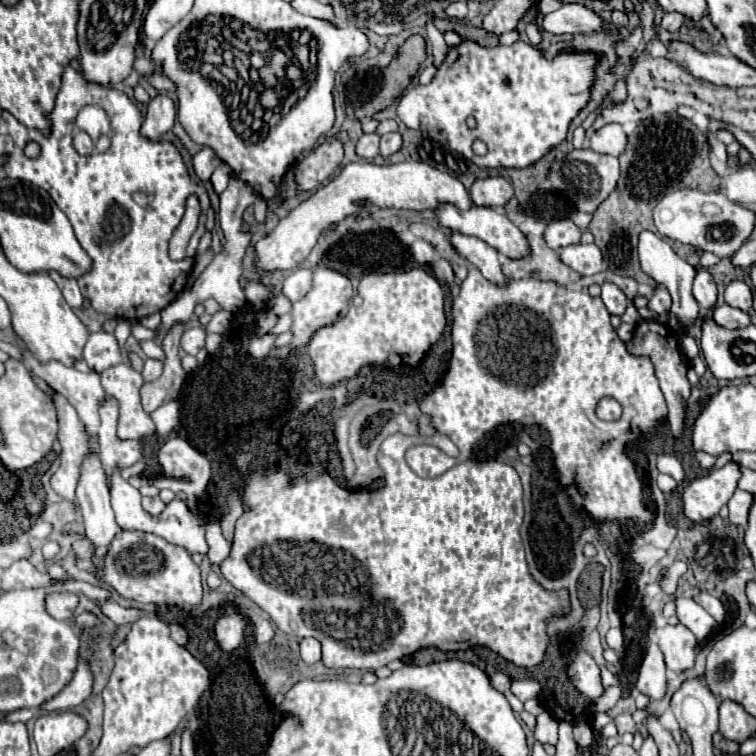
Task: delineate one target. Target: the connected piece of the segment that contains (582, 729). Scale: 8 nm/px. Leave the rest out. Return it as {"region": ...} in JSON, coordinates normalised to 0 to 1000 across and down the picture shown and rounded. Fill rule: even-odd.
{"region":[[[767,954],[767,956],[762,956],[762,962],[759,962],[759,978],[765,980],[765,985],[767,988],[778,988],[778,985],[783,985],[783,964],[772,956],[772,954]]]}

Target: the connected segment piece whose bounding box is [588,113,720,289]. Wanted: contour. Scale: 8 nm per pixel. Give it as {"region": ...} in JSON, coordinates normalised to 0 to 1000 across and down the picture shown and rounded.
{"region":[[[889,149],[873,157],[857,157],[831,179],[831,194],[820,205],[820,237],[812,255],[788,276],[780,306],[796,329],[799,348],[817,364],[836,366],[844,374],[870,380],[847,353],[841,321],[847,306],[868,306],[862,276],[876,255],[918,247],[926,253],[952,253],[952,231],[939,218],[939,189],[934,179],[910,157]]]}

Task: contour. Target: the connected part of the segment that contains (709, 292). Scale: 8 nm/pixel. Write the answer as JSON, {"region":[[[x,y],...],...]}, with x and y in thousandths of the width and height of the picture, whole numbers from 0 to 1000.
{"region":[[[923,356],[915,385],[918,385],[918,393],[921,393],[929,411],[939,411],[939,409],[947,406],[950,382],[947,382],[947,374],[944,374],[942,364],[934,356]]]}

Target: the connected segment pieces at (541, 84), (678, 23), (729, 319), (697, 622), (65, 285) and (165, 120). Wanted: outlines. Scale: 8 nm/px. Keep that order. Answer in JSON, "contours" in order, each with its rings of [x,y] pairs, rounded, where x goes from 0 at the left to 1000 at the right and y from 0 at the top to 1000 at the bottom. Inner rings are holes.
{"contours":[[[[619,52],[593,67],[587,83],[579,89],[579,97],[566,112],[550,112],[548,118],[532,126],[526,136],[526,155],[542,171],[579,168],[590,173],[595,194],[611,202],[624,216],[630,216],[632,221],[696,224],[749,184],[757,157],[780,136],[780,120],[788,110],[786,86],[794,81],[796,73],[799,70],[791,67],[746,65],[738,67],[730,78],[722,78],[722,70],[717,65],[688,52],[677,60],[656,62],[638,62],[630,54]],[[619,155],[630,157],[627,171],[619,171]],[[630,184],[646,192],[646,202],[640,208],[630,208],[630,202],[624,200],[624,189]]],[[[881,17],[878,25],[876,25],[876,38],[881,41],[897,41],[905,30],[905,20],[897,20],[897,17]]],[[[950,403],[942,414],[944,425],[955,433],[963,433],[963,435],[976,435],[976,433],[989,433],[995,430],[995,422],[987,411],[981,409],[974,409],[974,406],[966,406],[966,403]]],[[[897,790],[894,792],[894,808],[897,808],[894,813],[897,813],[899,824],[907,827],[921,840],[923,848],[931,848],[950,829],[944,816],[937,808],[931,808],[918,792]]],[[[69,361],[69,369],[74,372],[74,377],[79,380],[82,385],[82,393],[87,396],[87,401],[95,406],[95,409],[108,409],[111,406],[111,393],[103,382],[103,374],[98,369],[87,369],[87,366],[79,366],[77,361]]],[[[209,126],[196,136],[196,147],[185,173],[193,184],[209,187],[217,176],[222,176],[230,168],[230,157],[233,157],[233,144],[228,131],[220,126]]]]}

